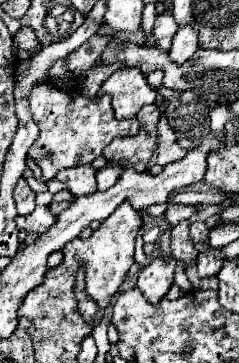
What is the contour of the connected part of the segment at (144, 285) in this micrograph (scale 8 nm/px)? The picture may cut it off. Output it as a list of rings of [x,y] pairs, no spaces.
[[[173,256],[153,258],[149,266],[141,268],[139,278],[137,278],[137,288],[151,304],[157,304],[171,288],[173,272],[175,272],[175,258]]]

